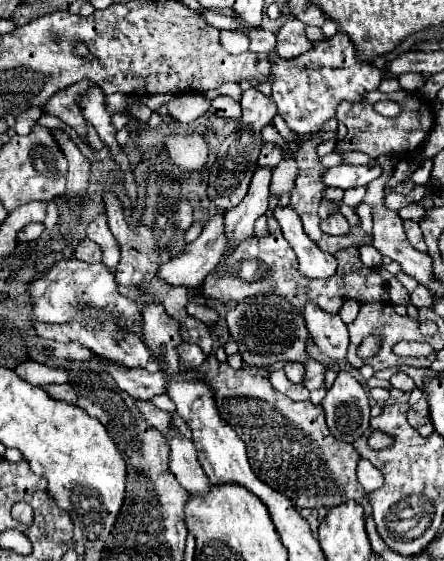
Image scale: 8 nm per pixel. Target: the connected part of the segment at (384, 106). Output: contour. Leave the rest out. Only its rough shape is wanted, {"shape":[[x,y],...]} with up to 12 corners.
{"shape":[[380,101],[375,111],[385,117],[396,117],[401,107],[394,101]]}

